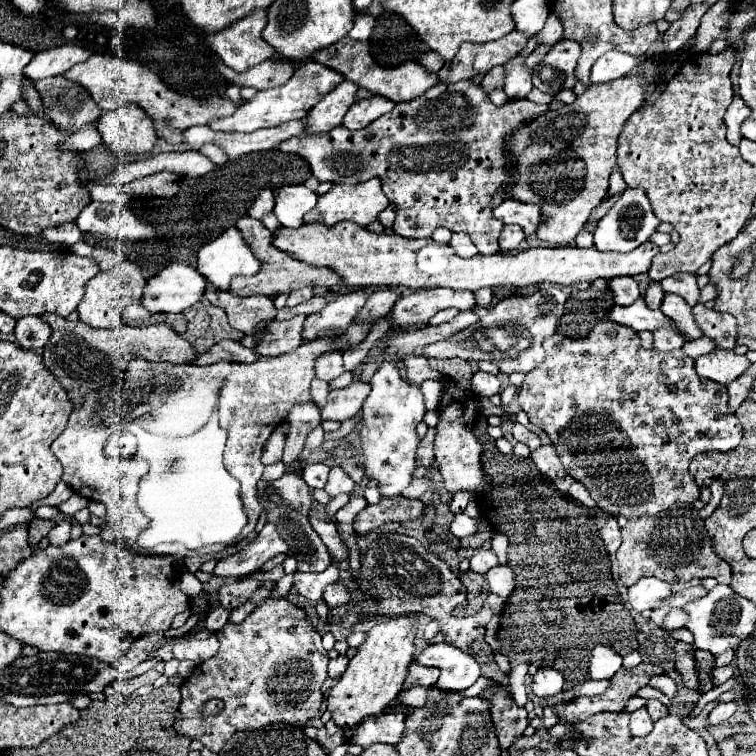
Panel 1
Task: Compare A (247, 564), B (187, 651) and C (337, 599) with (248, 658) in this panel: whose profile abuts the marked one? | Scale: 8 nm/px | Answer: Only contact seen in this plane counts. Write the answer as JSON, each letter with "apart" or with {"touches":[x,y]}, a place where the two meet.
{"A":"apart","B":{"touches":[215,653]},"C":"apart"}

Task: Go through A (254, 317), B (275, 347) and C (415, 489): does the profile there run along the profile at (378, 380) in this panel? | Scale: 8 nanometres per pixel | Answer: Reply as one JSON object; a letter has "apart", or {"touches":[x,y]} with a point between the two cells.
{"A":"apart","B":"apart","C":{"touches":[408,486]}}

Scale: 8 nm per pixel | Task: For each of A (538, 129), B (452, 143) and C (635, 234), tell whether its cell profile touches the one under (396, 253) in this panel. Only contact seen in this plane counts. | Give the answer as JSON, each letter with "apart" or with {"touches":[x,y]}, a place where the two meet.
{"A":{"touches":[559,245]},"B":{"touches":[412,237]},"C":{"touches":[629,250]}}

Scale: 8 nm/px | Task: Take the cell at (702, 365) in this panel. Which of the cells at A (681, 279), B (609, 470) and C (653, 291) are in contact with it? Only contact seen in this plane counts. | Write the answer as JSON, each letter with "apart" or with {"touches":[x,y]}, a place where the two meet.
{"A":"apart","B":{"touches":[705,378]},"C":"apart"}

